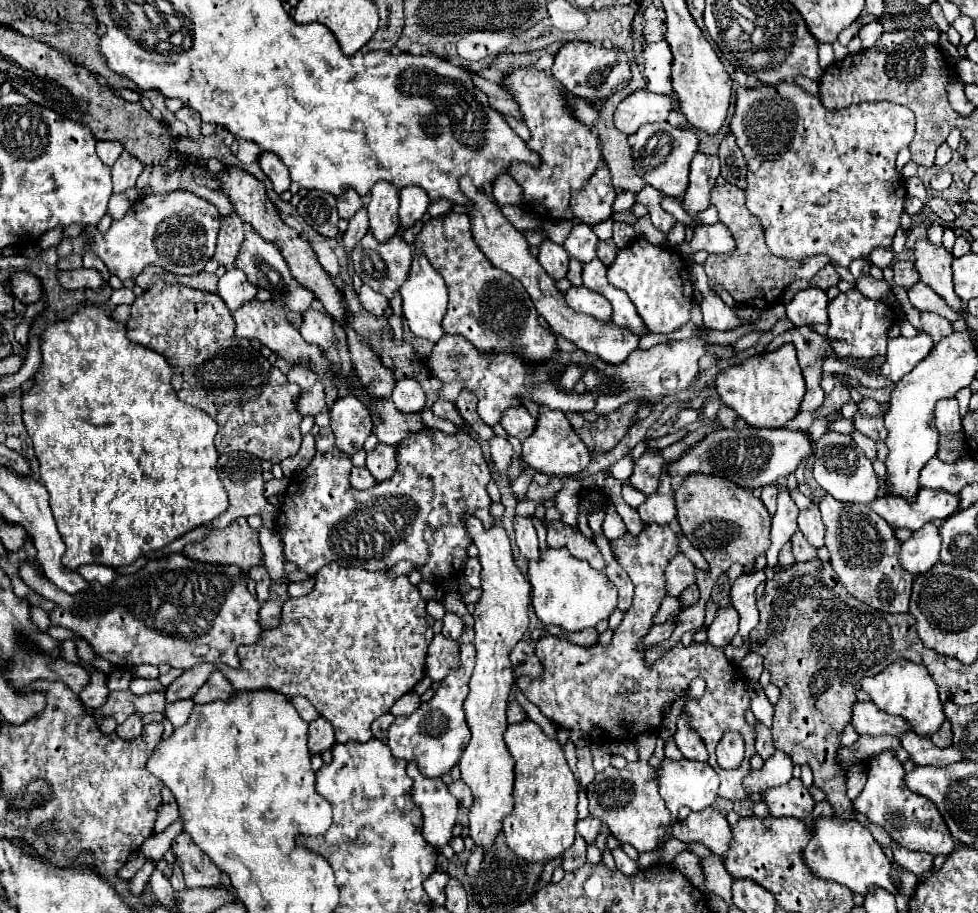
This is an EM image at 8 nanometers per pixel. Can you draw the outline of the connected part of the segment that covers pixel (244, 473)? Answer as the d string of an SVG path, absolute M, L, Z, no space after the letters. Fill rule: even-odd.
M223 453L219 455L217 463L219 479L225 485L229 493L229 507L225 513L221 513L217 519L213 519L215 529L225 529L231 521L237 517L249 517L249 515L261 515L263 525L273 529L275 527L275 517L277 517L277 507L273 507L265 497L263 497L263 477L261 477L261 461L255 455L249 453Z

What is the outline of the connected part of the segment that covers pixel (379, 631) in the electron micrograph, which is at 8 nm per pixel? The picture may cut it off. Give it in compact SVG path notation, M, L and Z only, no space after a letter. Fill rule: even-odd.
M337 563L325 565L315 575L315 587L311 593L285 601L281 625L277 629L263 631L261 639L253 645L239 647L239 669L231 669L222 663L199 663L197 667L187 669L167 687L167 701L191 699L213 671L221 671L237 691L269 687L287 697L301 695L309 699L321 717L333 725L337 743L347 743L349 739L357 743L369 741L373 737L371 723L379 715L387 713L401 695L413 691L413 687L425 677L425 657L435 635L431 625L425 621L427 601L421 597L419 587L411 585L409 575L387 575L387 571L389 569L365 571L355 567L339 567Z

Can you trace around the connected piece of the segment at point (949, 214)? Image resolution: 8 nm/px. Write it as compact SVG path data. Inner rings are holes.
M929 199L927 205L929 205L929 209L945 223L952 223L955 221L955 213L953 213L951 207L947 205L947 201L943 201L943 199Z

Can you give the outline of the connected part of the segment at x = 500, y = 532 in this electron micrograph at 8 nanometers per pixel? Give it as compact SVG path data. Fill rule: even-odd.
M463 515L467 533L473 539L473 545L479 551L481 563L481 599L475 605L475 669L469 679L469 695L465 699L467 725L471 729L471 741L467 743L461 759L461 779L469 785L473 793L473 805L469 807L469 835L477 847L487 855L489 845L495 843L495 837L501 833L501 821L513 809L513 757L503 741L507 729L507 699L513 685L513 667L509 653L517 641L525 635L529 627L529 605L531 605L531 585L519 571L513 559L509 537L505 529L495 523L485 529L477 517Z

